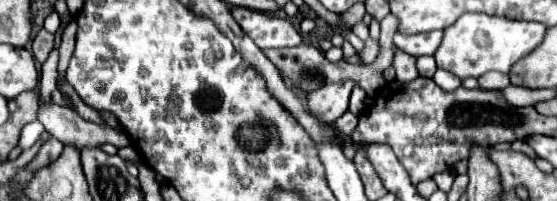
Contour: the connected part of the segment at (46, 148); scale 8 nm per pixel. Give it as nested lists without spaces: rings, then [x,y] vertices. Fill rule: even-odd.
[[[49,138],[49,140],[47,140],[43,146],[41,146],[39,154],[35,156],[35,160],[33,160],[29,166],[31,166],[33,170],[37,170],[39,166],[43,168],[43,166],[47,166],[51,160],[59,158],[61,150],[63,150],[63,144],[61,144],[57,138]]]

